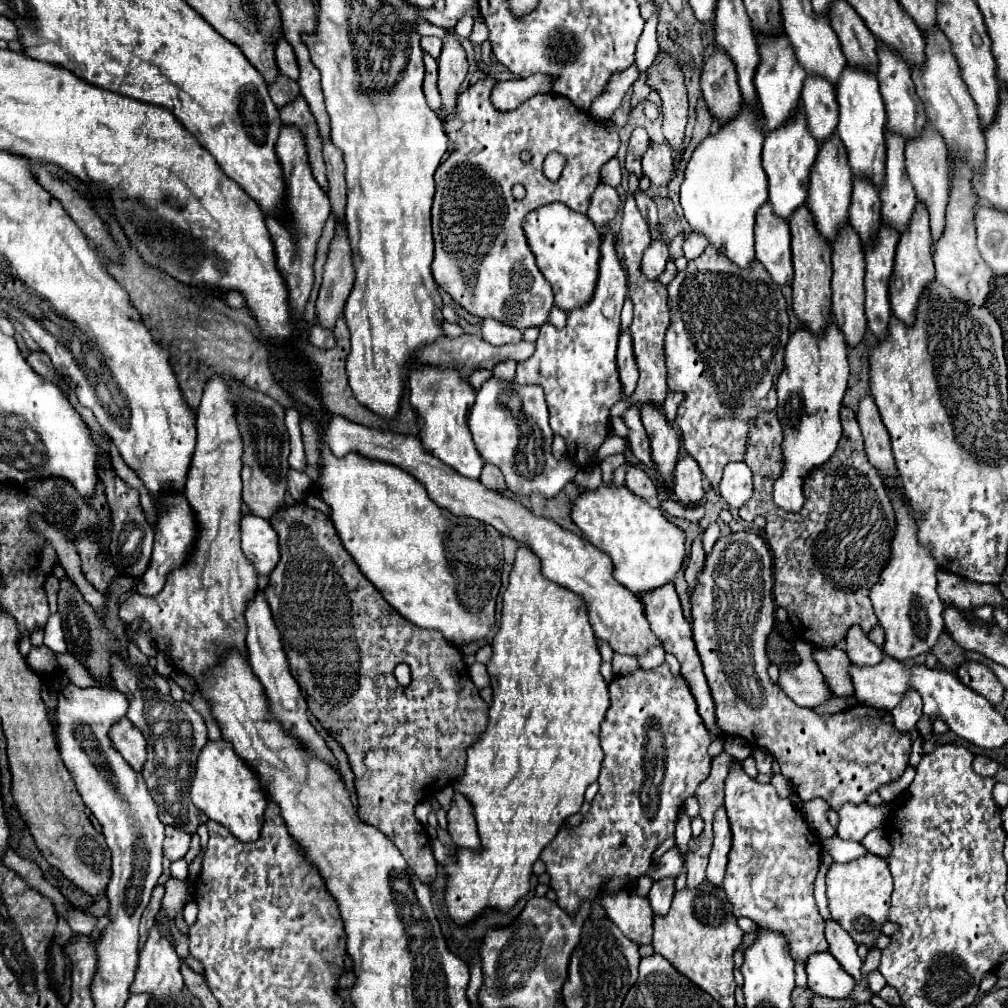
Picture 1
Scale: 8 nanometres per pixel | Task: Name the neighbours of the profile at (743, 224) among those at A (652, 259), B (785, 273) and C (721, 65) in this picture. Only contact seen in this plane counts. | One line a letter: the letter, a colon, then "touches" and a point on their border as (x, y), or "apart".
A: apart
B: touches (754, 227)
C: touches (733, 117)

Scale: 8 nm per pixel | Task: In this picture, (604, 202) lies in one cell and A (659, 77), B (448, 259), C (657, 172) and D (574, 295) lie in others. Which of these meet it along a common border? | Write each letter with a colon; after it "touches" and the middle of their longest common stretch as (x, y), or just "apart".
A: apart
B: touches (590, 196)
C: apart
D: touches (593, 222)

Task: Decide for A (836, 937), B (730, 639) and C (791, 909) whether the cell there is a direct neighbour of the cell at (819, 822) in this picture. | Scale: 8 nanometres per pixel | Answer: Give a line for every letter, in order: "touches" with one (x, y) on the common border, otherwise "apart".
A: apart
B: touches (820, 798)
C: touches (810, 826)

